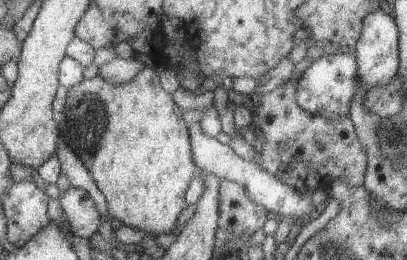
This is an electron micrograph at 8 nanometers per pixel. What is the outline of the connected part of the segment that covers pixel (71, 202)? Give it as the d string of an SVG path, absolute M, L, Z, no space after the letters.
M70 186L58 198L73 235L91 239L100 228L101 218L87 190Z

